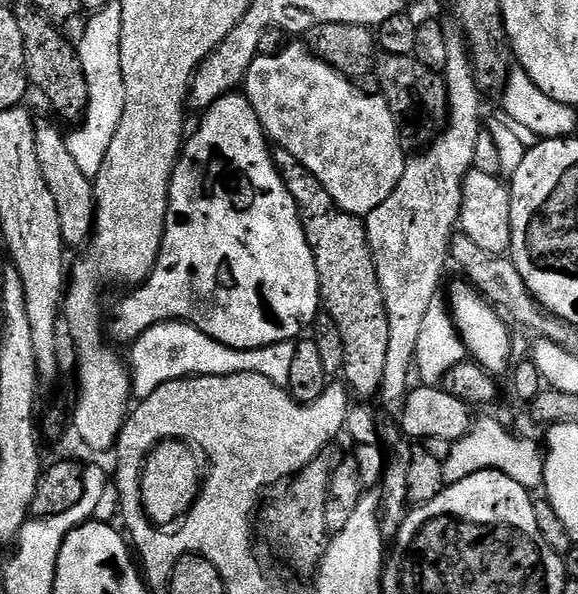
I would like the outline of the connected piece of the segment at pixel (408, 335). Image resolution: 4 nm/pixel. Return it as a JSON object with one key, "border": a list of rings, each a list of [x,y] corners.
{"border":[[[455,23],[444,24],[446,34],[446,66],[443,70],[444,85],[448,91],[448,122],[444,131],[423,149],[413,155],[404,165],[404,173],[398,186],[366,217],[368,245],[374,258],[376,277],[382,290],[382,298],[386,306],[386,314],[390,322],[390,350],[386,350],[386,374],[382,378],[380,396],[383,399],[403,401],[410,391],[408,371],[413,371],[418,350],[418,334],[422,334],[422,321],[426,318],[426,310],[430,310],[430,302],[438,298],[436,292],[440,288],[440,279],[444,276],[444,267],[450,264],[450,245],[460,222],[462,206],[462,182],[464,175],[475,162],[475,143],[482,131],[482,115],[480,116],[480,99],[482,93],[476,85],[476,72],[472,68],[472,59],[468,53],[468,42],[463,32]]]}

